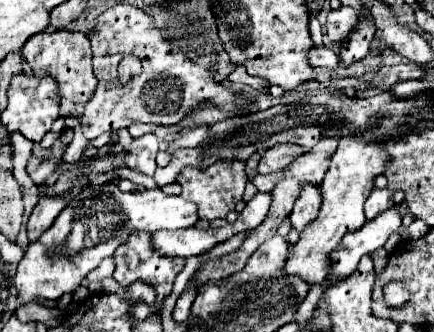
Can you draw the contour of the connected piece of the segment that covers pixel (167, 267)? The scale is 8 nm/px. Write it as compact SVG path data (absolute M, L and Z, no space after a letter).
M131 233L131 237L127 239L127 243L123 243L123 245L115 251L113 257L115 257L115 265L117 265L117 267L115 267L115 273L113 273L113 279L115 279L119 285L123 285L123 287L131 285L131 283L137 281L137 279L141 279L141 281L153 285L155 291L157 291L155 309L159 309L159 307L161 307L161 301L171 293L173 281L175 281L177 273L179 273L179 271L183 269L183 265L185 265L185 259L179 259L179 257L161 257L161 255L157 255L157 253L151 249L151 235L147 235L147 233Z

